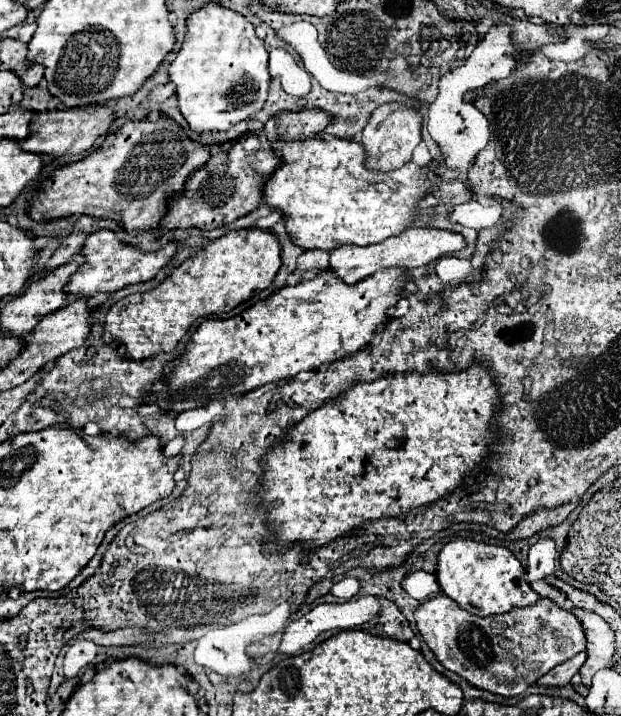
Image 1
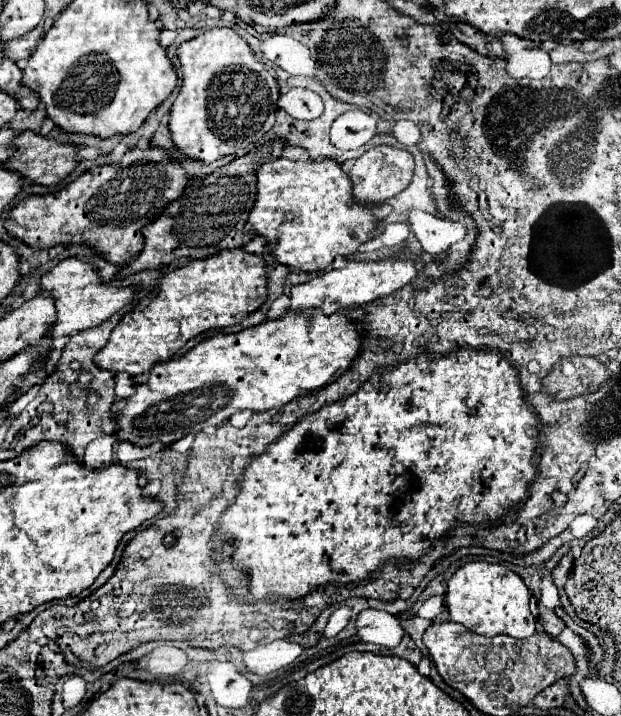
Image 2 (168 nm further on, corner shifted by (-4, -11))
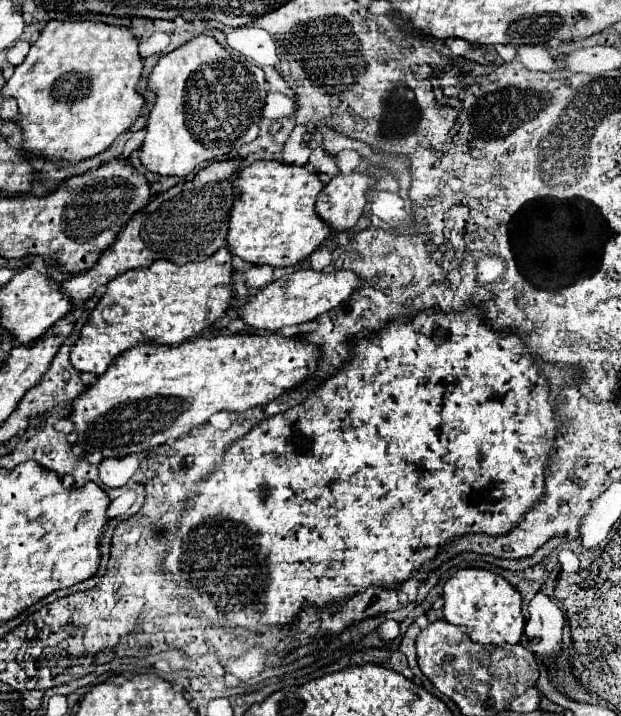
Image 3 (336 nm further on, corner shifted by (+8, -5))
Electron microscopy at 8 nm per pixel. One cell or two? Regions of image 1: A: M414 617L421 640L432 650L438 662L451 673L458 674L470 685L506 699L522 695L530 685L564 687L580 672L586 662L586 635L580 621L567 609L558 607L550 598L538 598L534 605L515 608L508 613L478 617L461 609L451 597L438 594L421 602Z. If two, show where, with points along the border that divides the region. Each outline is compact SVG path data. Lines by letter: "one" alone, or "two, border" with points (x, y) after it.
A: two, border (584, 652), (580, 651), (567, 660), (556, 664), (536, 682)

